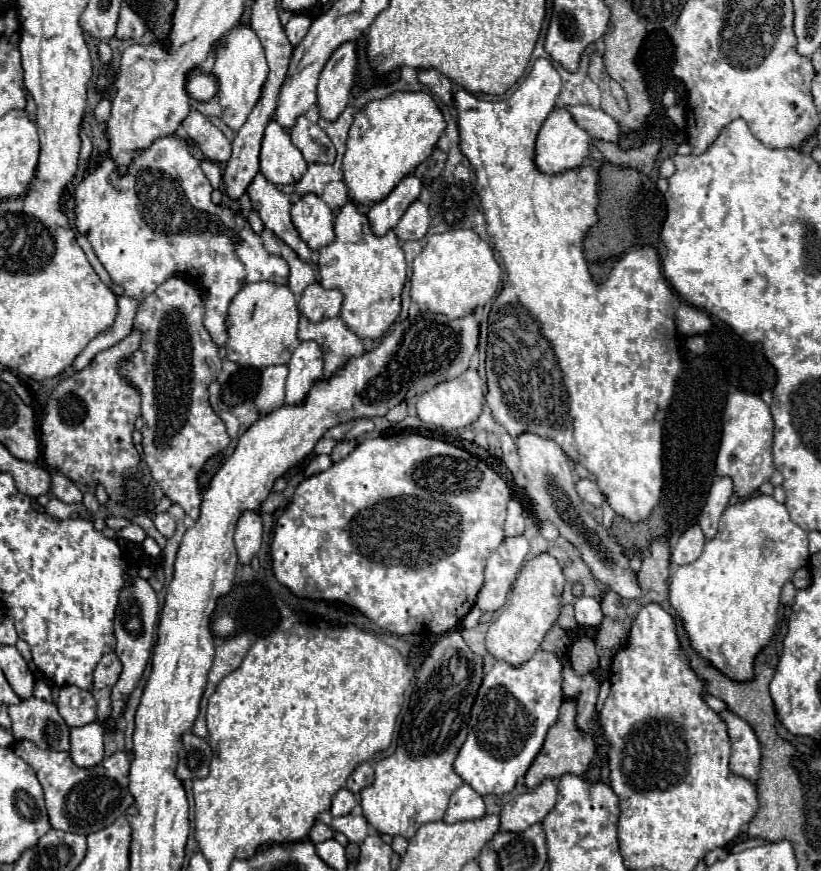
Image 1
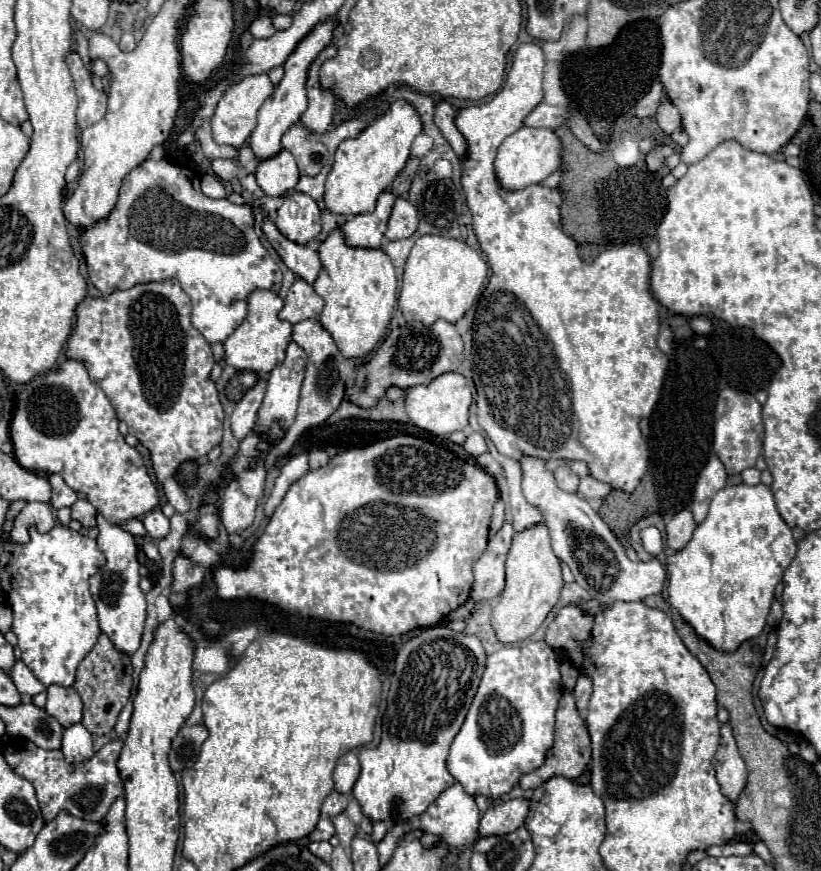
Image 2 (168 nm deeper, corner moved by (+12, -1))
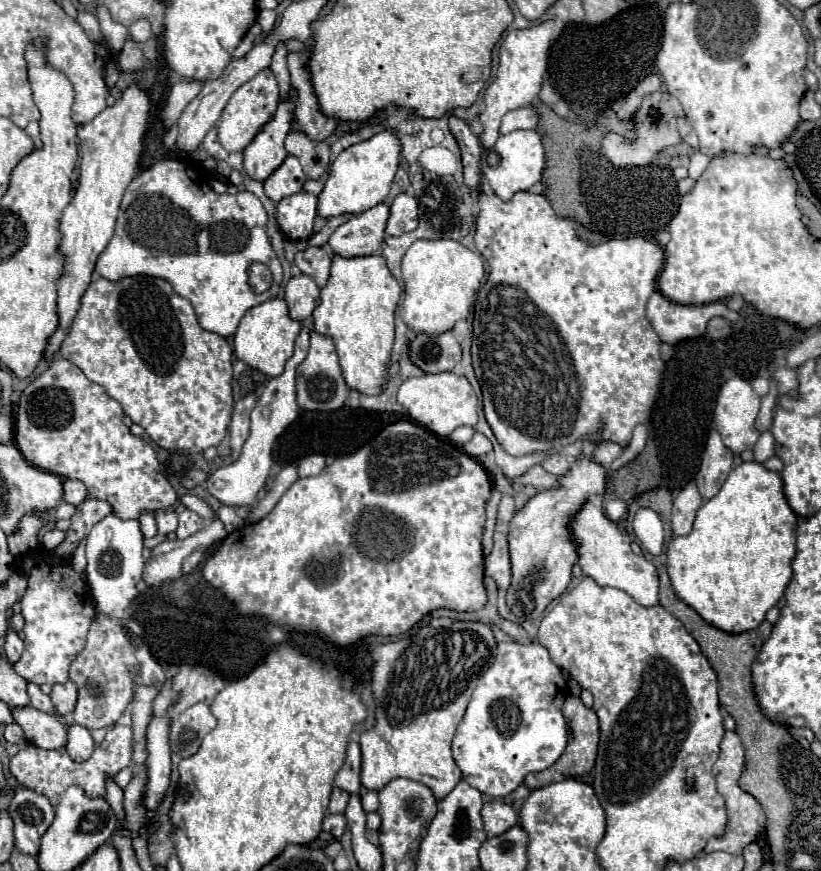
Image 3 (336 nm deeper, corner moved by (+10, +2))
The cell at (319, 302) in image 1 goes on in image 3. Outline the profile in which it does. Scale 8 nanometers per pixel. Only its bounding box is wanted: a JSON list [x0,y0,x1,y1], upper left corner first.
[284,274,320,322]

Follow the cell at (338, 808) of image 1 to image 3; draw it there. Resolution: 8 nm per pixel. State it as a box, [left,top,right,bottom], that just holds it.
[328,788,350,814]

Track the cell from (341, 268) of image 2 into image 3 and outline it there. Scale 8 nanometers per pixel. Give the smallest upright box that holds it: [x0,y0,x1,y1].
[314,256,402,394]

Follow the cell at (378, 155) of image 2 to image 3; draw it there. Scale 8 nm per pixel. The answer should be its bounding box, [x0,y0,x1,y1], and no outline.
[318,130,402,218]

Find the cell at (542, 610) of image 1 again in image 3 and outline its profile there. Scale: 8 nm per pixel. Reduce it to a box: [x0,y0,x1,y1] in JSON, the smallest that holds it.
[506,456,606,620]

